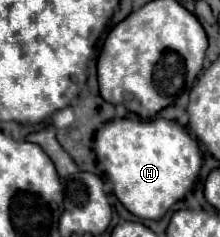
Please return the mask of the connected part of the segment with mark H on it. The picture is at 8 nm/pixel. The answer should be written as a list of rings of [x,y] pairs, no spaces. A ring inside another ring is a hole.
[[[115,118],[97,130],[95,154],[103,172],[113,182],[117,200],[137,218],[159,220],[193,188],[201,170],[197,140],[173,120],[155,118],[147,122]]]

